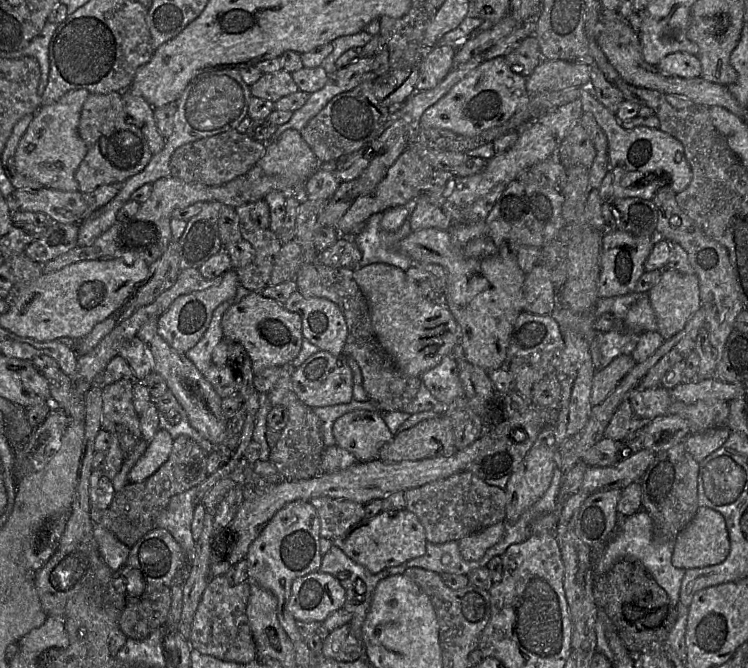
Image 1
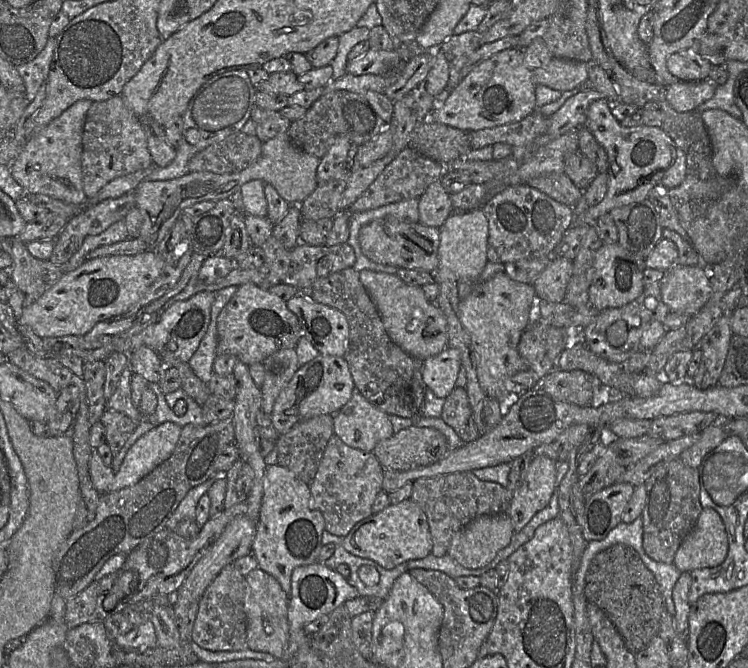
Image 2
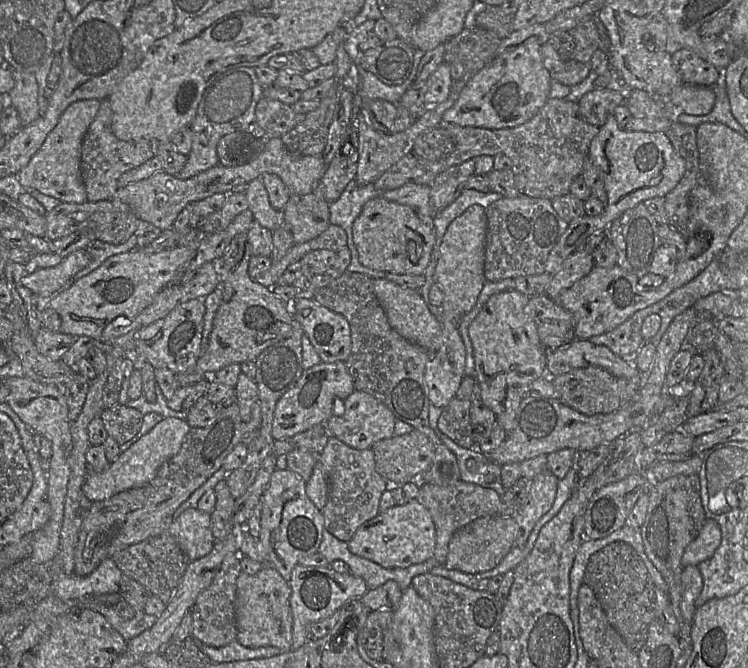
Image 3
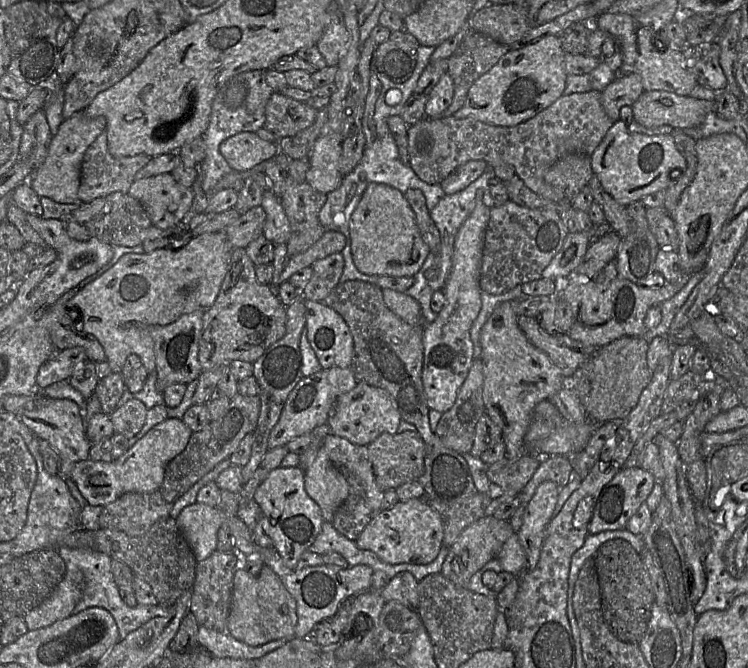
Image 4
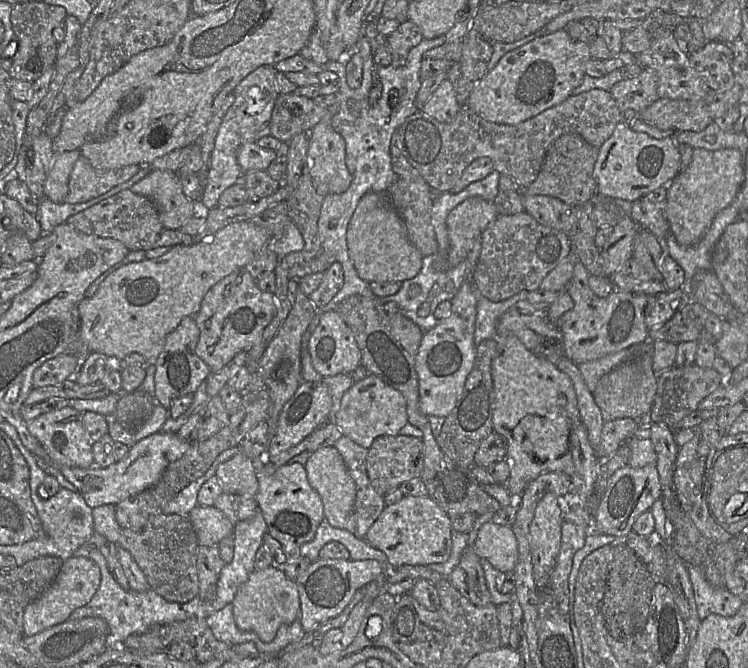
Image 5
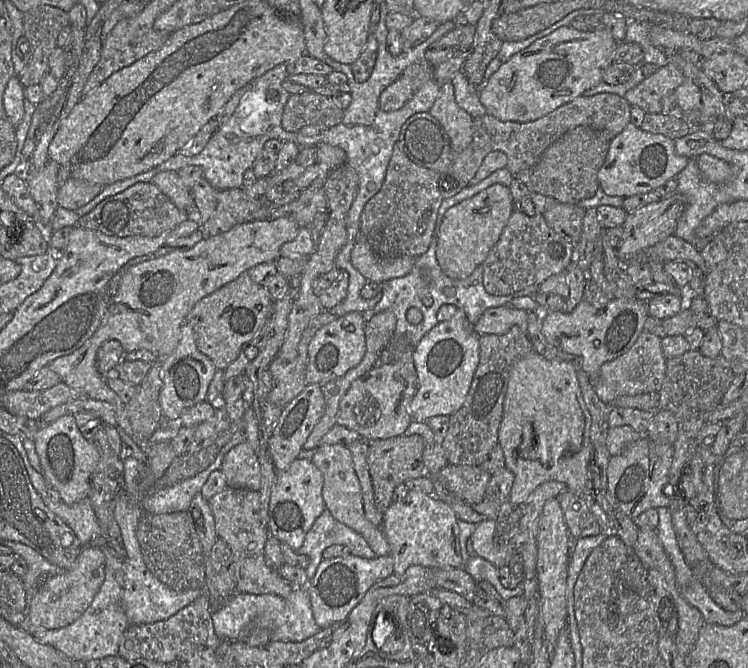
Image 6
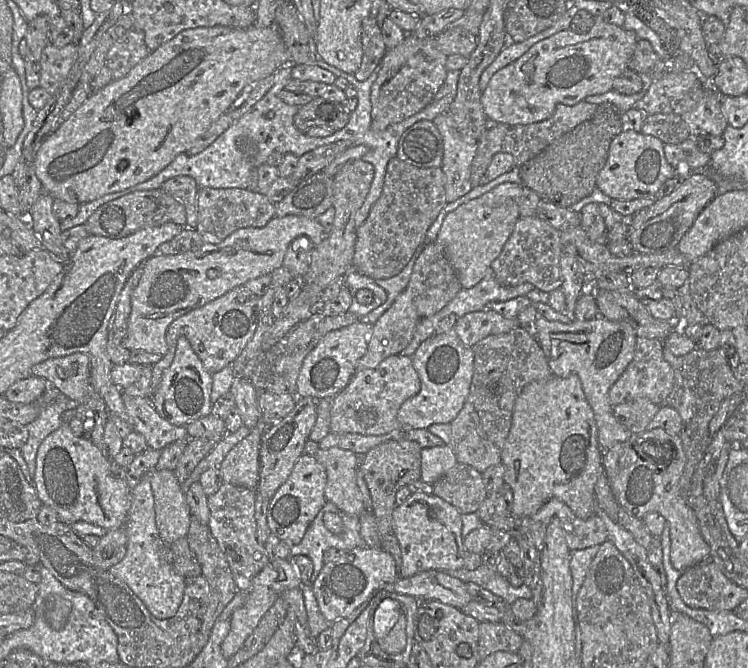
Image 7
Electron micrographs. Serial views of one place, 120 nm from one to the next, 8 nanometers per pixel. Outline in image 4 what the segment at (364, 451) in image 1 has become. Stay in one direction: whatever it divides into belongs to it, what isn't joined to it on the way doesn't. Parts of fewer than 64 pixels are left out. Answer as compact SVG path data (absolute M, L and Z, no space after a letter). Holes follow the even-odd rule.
M358 382L352 390L337 397L329 411L327 424L330 434L345 438L356 445L367 446L382 433L397 433L400 421L401 416L387 391Z

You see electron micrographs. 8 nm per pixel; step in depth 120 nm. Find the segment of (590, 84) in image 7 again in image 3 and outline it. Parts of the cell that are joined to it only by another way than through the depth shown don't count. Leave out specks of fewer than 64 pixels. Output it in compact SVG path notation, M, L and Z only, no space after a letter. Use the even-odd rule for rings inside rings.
M530 37L515 49L497 55L467 82L454 105L444 112L442 123L498 129L515 127L530 120L549 99L552 80L542 63L541 44L538 37Z

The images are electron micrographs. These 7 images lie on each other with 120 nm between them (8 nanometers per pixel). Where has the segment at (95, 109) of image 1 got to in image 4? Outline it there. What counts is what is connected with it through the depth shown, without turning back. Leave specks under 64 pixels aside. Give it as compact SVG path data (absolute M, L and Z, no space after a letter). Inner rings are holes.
M104 130L86 149L81 165L78 199L83 203L105 197L114 192L127 193L134 182L135 174L143 168L152 157L146 154L116 157L110 154L107 145L107 133Z

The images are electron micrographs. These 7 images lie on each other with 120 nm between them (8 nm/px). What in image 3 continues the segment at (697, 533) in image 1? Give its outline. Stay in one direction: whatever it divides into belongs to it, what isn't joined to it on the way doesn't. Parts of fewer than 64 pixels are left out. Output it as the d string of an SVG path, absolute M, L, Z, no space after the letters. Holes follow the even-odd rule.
M707 518L698 536L686 547L681 563L683 567L698 565L713 556L719 547L722 533L719 524Z

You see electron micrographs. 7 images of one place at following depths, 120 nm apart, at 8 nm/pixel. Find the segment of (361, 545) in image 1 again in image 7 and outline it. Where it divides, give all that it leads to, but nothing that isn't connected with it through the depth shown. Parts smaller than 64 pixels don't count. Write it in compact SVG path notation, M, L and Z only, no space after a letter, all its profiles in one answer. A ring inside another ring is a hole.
M411 493L406 501L396 505L392 527L401 550L402 563L398 574L411 577L428 570L457 570L464 566L461 512L435 494Z

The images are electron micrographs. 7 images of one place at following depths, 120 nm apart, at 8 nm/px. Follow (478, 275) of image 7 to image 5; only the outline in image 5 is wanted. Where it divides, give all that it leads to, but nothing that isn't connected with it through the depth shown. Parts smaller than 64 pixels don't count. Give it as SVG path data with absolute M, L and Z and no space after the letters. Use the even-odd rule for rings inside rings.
M470 197L452 209L446 220L449 253L447 265L455 267L467 259L484 230L498 216L493 201Z

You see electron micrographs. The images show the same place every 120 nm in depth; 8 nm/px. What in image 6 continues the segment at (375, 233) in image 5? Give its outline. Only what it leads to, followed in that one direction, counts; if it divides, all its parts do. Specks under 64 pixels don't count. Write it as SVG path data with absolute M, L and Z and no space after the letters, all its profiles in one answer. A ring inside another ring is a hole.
M359 233L351 250L351 263L369 282L383 283L400 278L412 270L414 259L407 255L386 257L374 252L364 235Z

